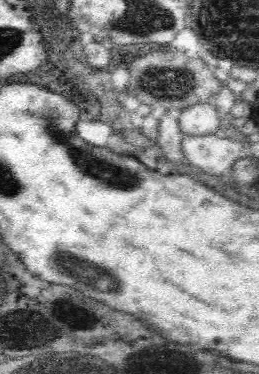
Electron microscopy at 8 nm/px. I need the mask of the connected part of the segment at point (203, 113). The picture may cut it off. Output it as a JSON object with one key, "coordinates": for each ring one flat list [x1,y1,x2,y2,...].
{"coordinates":[[212,102,193,104,181,109,180,132,186,136,214,134,221,118]]}

